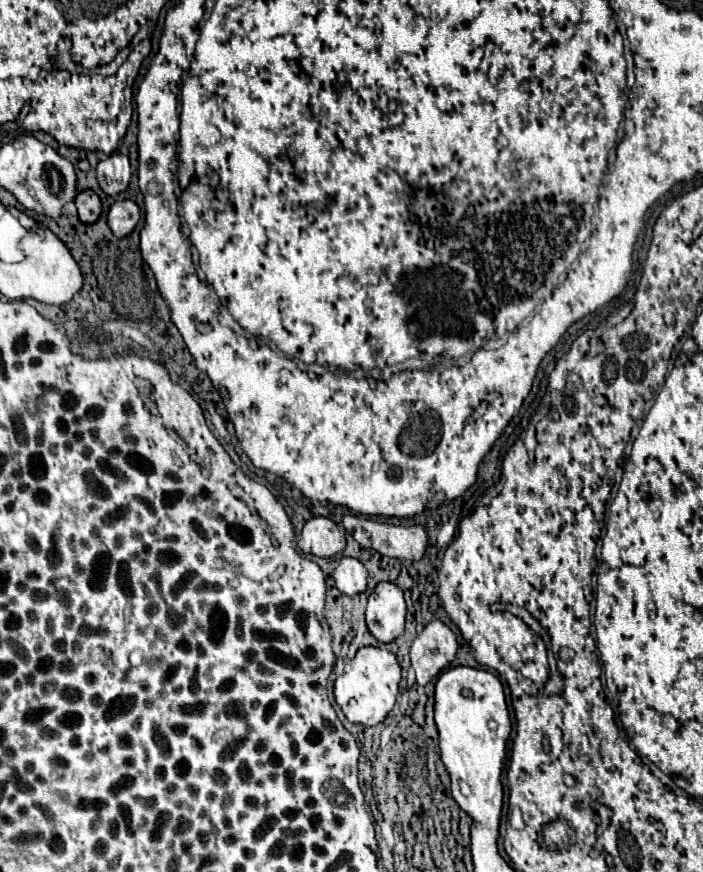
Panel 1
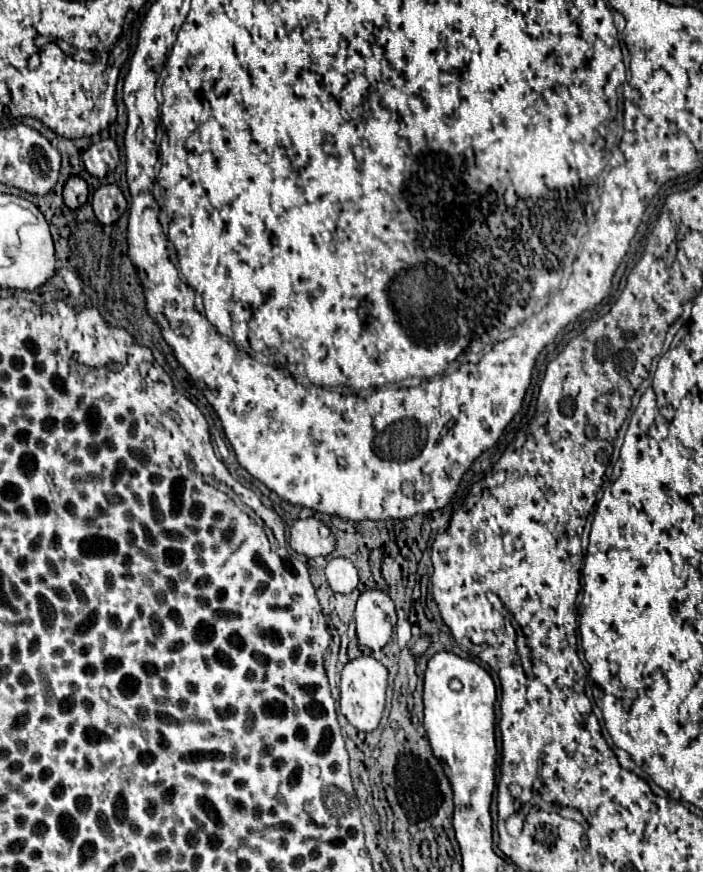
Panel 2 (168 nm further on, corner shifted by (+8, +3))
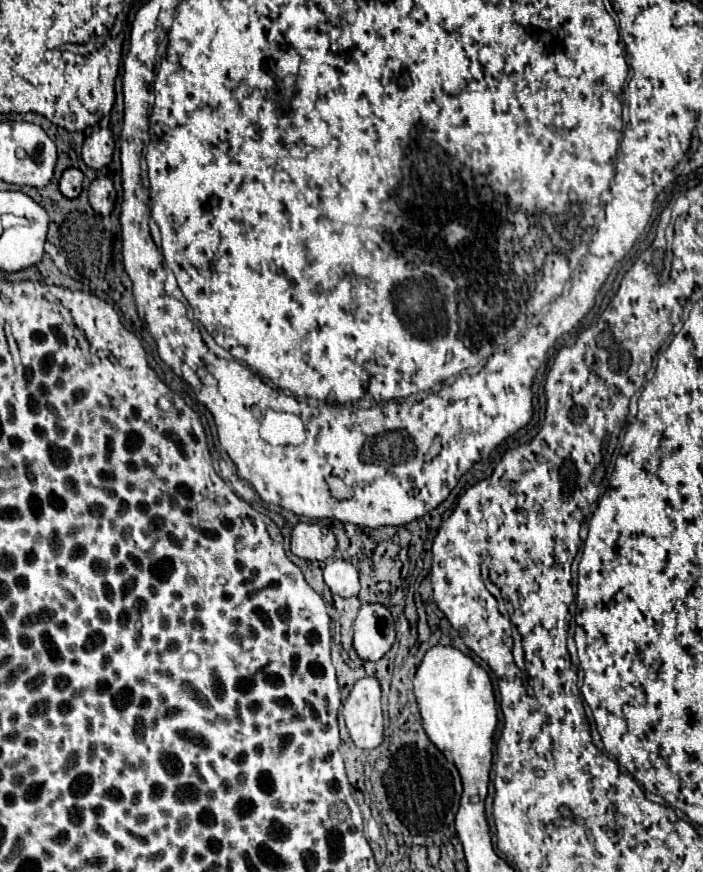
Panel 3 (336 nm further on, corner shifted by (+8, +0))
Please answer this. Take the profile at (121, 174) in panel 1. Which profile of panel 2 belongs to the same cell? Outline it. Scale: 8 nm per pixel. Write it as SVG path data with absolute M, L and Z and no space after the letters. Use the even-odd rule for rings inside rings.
M110 138L100 140L100 142L92 144L92 146L84 152L82 160L84 160L86 170L88 170L92 176L96 176L96 178L102 180L102 178L106 178L108 174L112 174L114 168L116 168L116 164L118 164L118 146L116 146L116 142L110 140Z

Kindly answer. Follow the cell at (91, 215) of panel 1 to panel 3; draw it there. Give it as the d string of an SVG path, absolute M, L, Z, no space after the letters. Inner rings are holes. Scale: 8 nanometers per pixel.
M70 167L70 169L66 169L66 171L62 173L62 179L60 179L60 191L62 191L66 197L74 199L74 197L78 197L80 191L82 191L82 181L84 181L82 171Z

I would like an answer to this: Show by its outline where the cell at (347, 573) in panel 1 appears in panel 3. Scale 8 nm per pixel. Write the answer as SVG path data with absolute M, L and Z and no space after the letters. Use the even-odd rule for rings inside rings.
M330 559L324 567L324 581L332 593L340 597L354 597L360 591L358 569L342 559Z

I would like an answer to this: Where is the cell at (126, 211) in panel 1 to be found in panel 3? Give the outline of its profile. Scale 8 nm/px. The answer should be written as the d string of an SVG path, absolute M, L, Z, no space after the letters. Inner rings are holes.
M96 177L88 189L88 199L96 213L108 215L116 201L116 191L112 181L108 177Z

